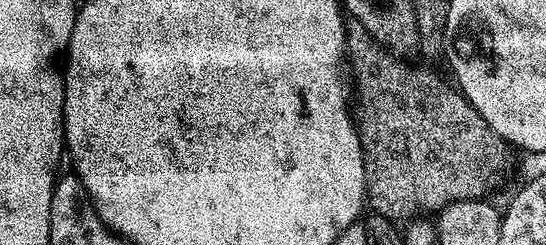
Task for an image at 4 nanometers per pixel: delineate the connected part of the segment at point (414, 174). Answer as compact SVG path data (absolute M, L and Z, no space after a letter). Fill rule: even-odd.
M356 24L351 27L348 33L348 53L347 61L350 63L350 72L356 76L356 86L354 82L354 90L360 96L360 114L358 110L358 129L360 131L360 146L364 150L364 189L366 191L366 202L375 213L381 214L386 218L393 220L420 220L425 216L439 215L441 210L445 210L450 204L455 202L477 201L488 196L491 190L496 190L508 178L508 173L512 170L512 154L513 147L508 145L508 141L502 136L498 136L498 132L494 132L494 128L490 128L490 124L486 124L486 120L482 120L482 116L478 116L478 112L469 104L467 97L461 94L455 85L443 82L436 74L431 74L428 70L410 70L397 55L389 54L384 47L379 46L369 34L364 31L360 25Z

